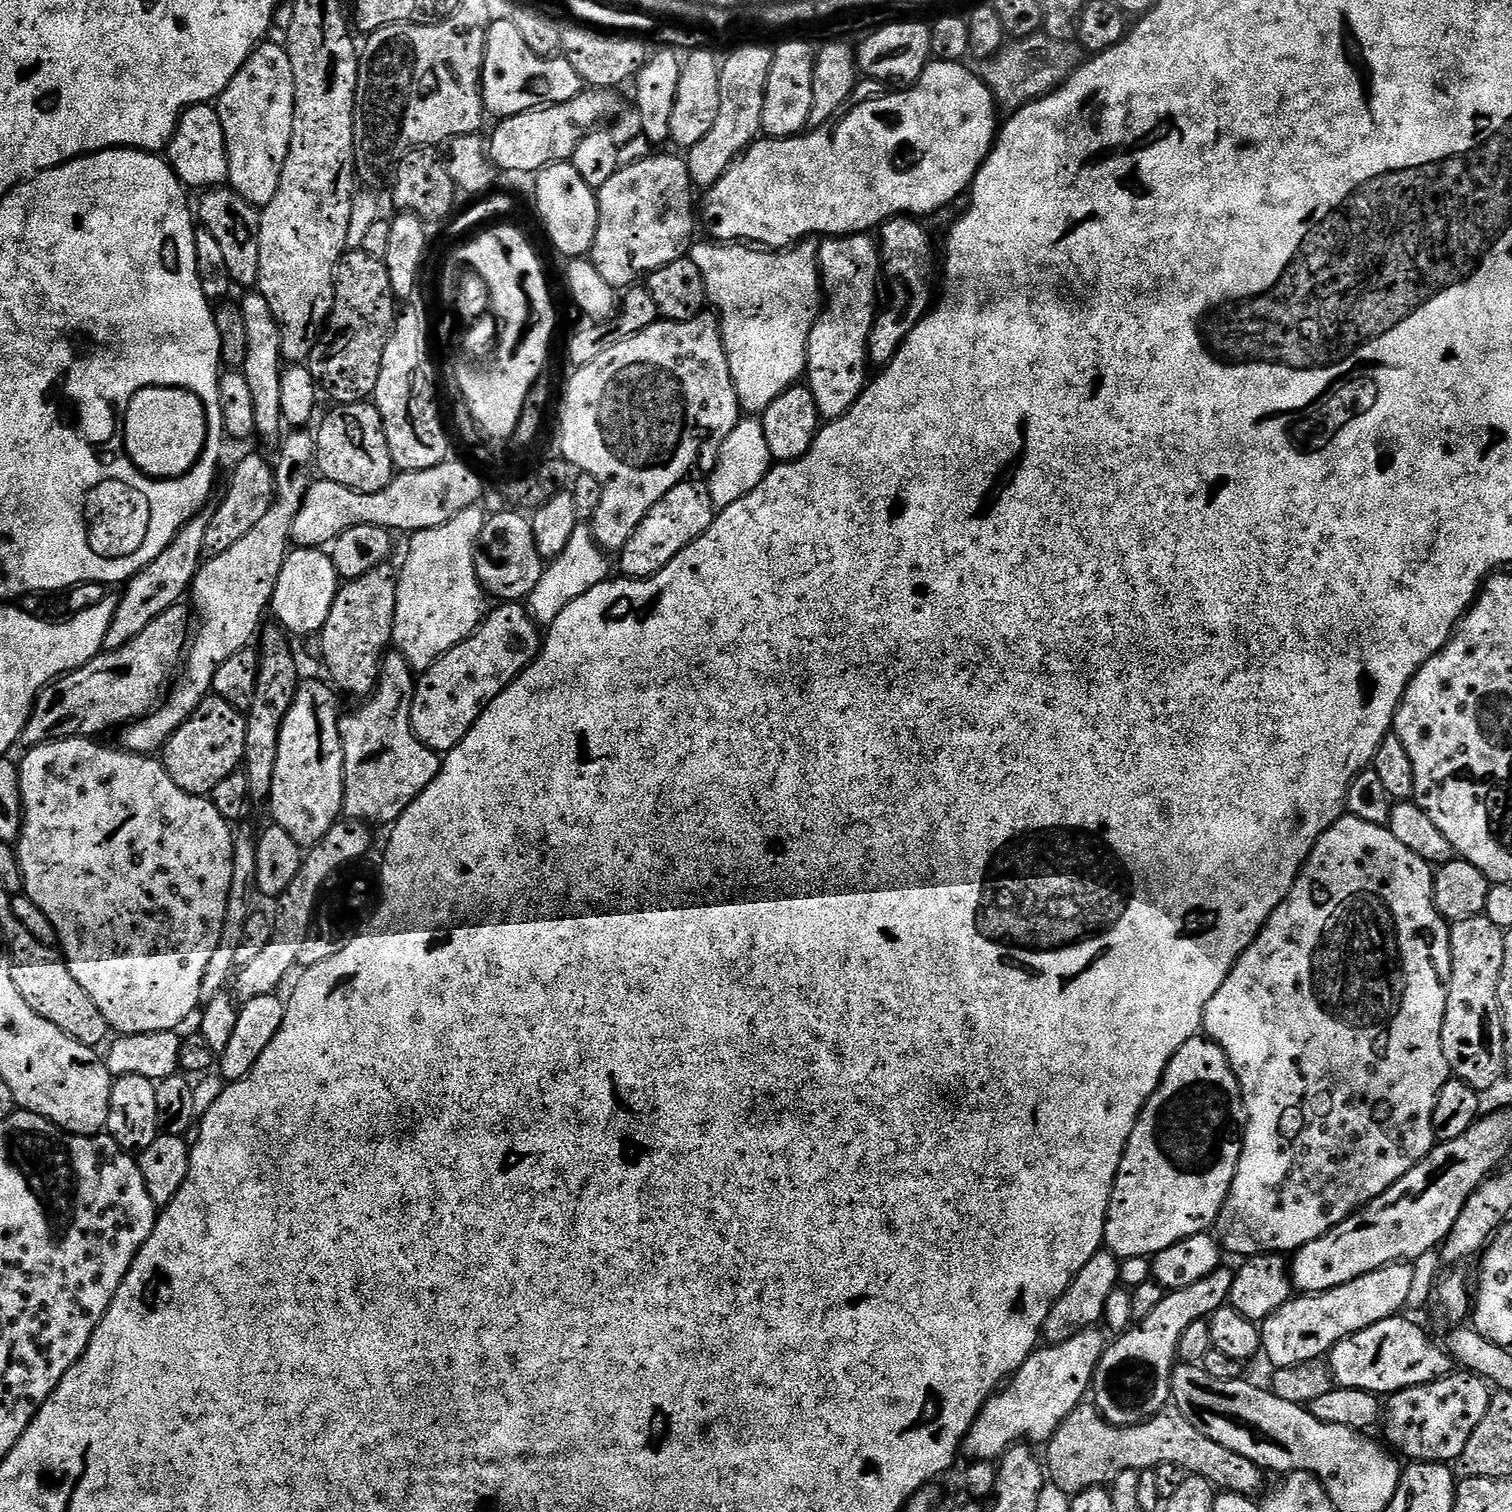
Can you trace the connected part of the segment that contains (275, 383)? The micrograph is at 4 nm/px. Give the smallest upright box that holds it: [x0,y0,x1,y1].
[239,291,285,441]

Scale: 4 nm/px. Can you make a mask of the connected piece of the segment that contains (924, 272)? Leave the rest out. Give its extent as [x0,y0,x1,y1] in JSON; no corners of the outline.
[868,216,934,365]

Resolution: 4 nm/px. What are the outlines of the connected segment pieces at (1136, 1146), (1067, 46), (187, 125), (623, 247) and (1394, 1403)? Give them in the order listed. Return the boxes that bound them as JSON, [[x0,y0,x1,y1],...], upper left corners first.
[[1103,1034,1247,1262],[978,34,1082,113],[166,103,228,190],[590,154,698,290],[1382,1370,1494,1464]]

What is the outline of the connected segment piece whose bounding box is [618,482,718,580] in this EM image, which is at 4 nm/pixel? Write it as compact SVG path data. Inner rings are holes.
M685 482L676 484L674 490L665 494L659 502L642 518L640 525L634 530L630 542L618 553L620 568L625 577L634 580L646 580L658 574L686 546L690 546L703 533L708 531L716 518L717 507L712 502L712 495L707 483L692 484Z

